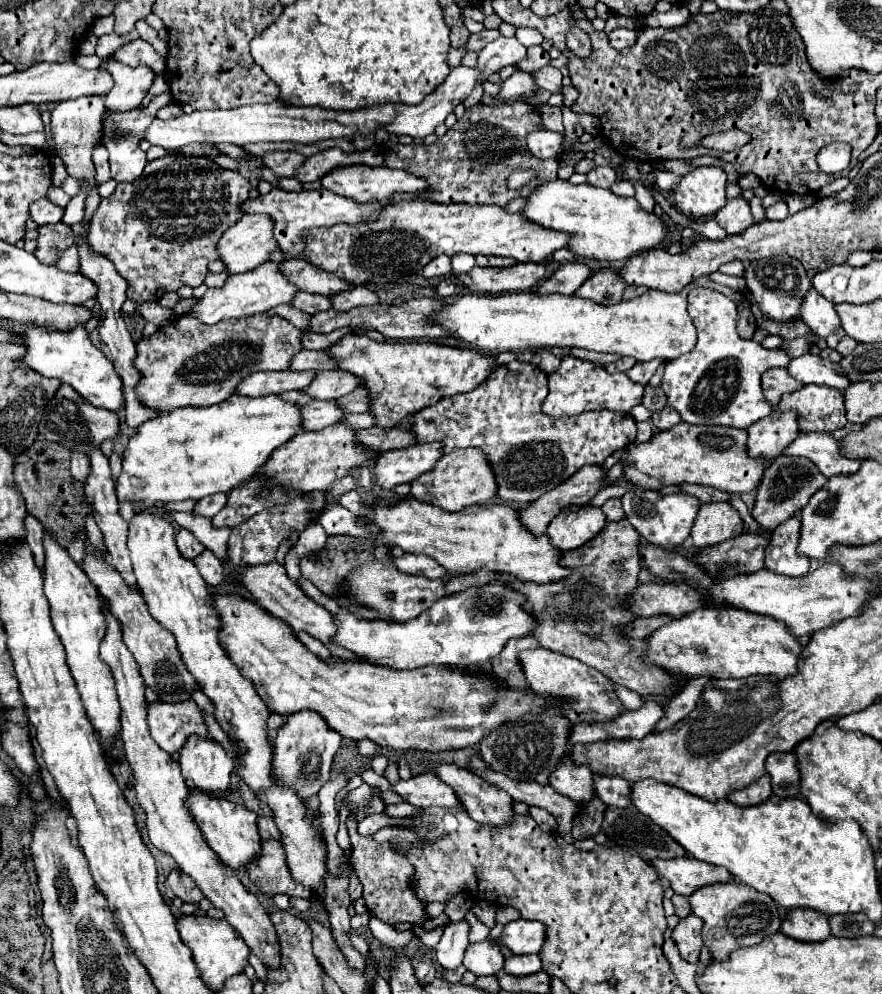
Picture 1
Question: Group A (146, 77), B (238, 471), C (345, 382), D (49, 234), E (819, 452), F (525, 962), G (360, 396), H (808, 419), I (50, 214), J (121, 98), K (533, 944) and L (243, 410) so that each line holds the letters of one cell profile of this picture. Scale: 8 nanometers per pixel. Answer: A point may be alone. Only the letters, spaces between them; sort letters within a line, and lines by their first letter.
A J
B L
C
D
E
F
G
H
I
K

